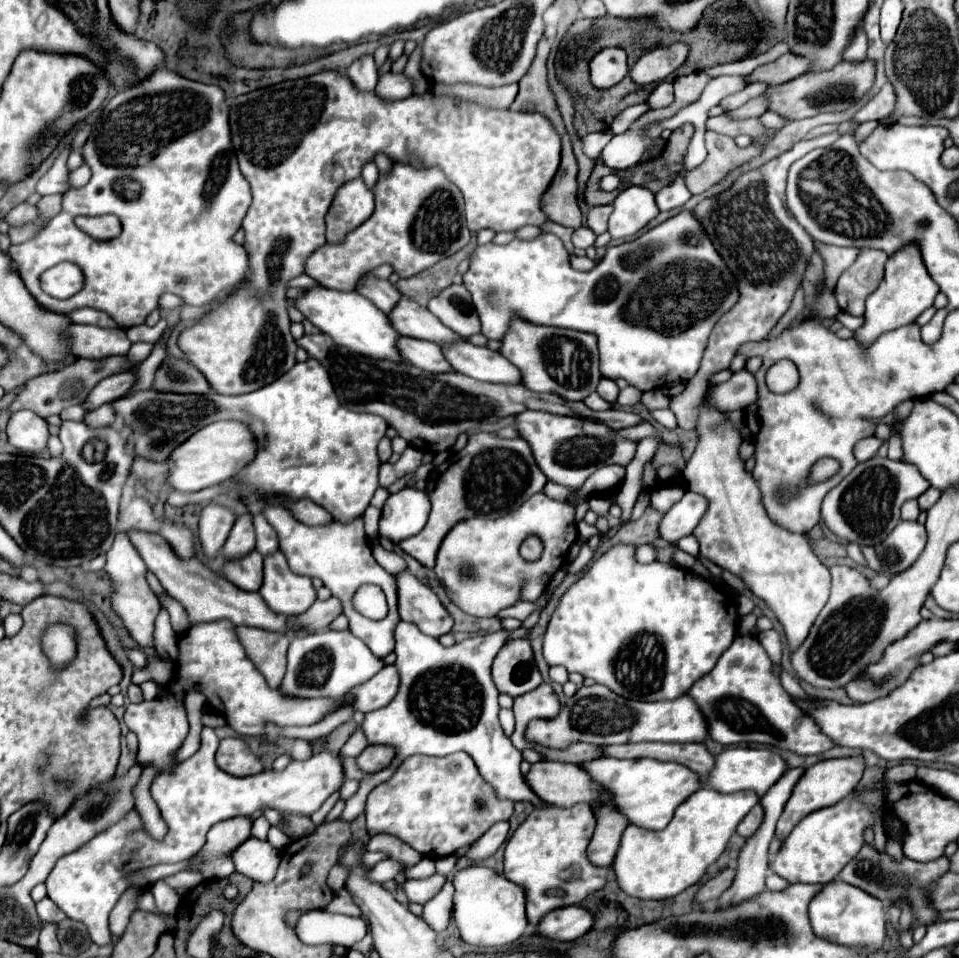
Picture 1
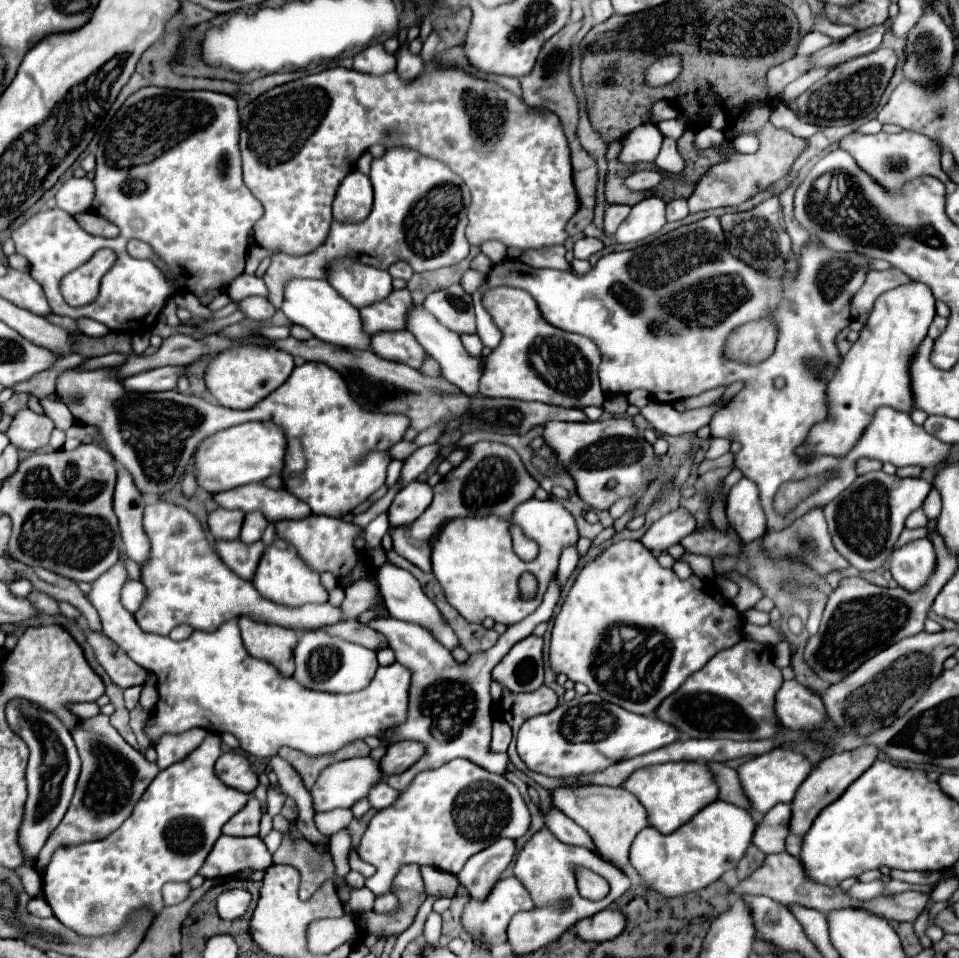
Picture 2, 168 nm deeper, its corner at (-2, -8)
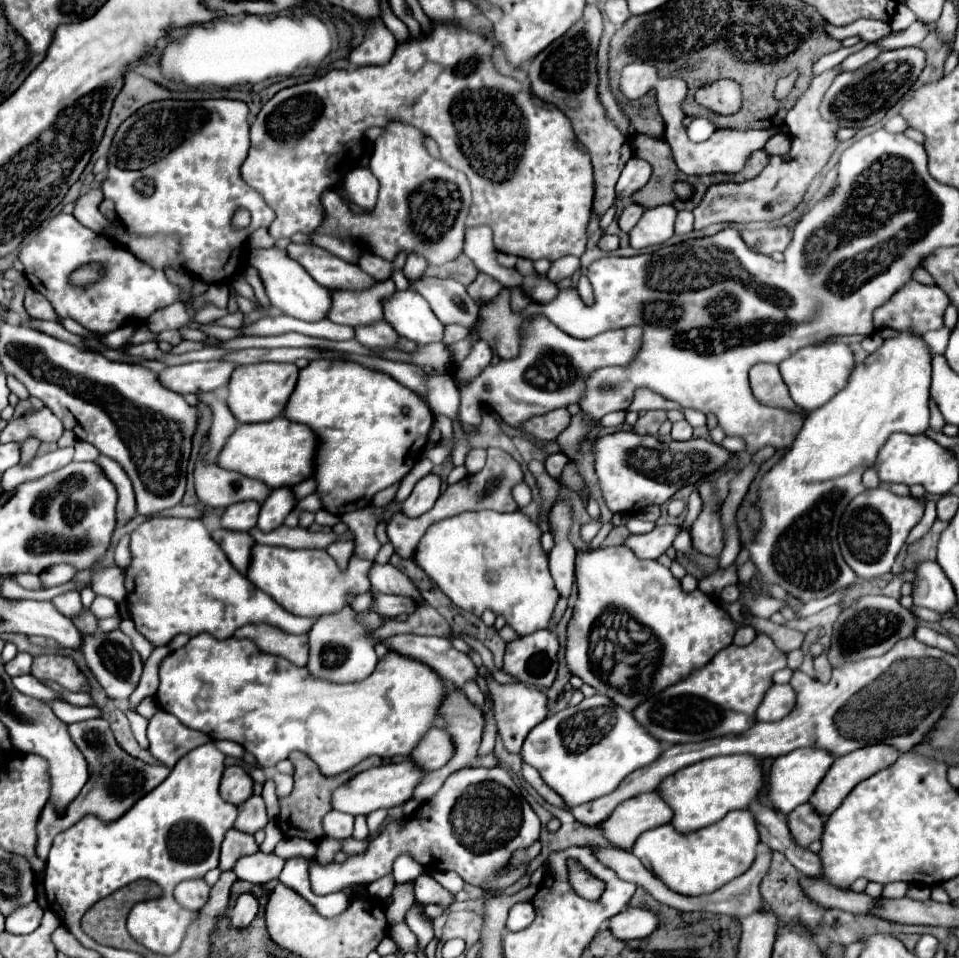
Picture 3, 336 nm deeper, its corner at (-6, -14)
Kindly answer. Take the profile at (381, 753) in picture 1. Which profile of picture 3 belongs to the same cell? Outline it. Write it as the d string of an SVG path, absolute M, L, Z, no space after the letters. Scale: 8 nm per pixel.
M431 728L427 732L427 738L423 738L423 742L417 744L411 758L431 772L445 766L453 754L455 748L451 734L447 734L443 728Z

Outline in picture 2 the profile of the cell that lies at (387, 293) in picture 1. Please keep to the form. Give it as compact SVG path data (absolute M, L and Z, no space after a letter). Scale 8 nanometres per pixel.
M349 258L337 260L333 264L329 284L355 308L365 308L385 300L393 292L391 276L387 270L363 266Z

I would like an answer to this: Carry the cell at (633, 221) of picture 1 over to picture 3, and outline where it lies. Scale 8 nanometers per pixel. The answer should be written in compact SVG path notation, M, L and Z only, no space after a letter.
M657 206L657 208L645 210L643 218L629 232L631 246L641 250L647 246L665 244L673 236L675 216L677 216L675 206Z

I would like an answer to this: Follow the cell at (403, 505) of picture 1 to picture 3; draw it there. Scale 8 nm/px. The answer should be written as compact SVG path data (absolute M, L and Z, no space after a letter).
M427 474L415 484L411 496L403 502L401 510L403 510L403 514L407 514L411 518L421 516L433 508L439 494L441 494L441 476Z

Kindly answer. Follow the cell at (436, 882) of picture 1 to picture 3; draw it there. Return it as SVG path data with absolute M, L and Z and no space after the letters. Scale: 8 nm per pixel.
M403 854L395 860L393 864L393 878L397 882L399 876L405 876L405 878L417 878L419 874L423 874L423 866L419 866L419 862L415 862L409 854Z

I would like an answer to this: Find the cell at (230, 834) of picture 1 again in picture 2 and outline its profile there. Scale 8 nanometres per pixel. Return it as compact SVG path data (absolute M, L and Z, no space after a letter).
M251 798L249 804L223 826L223 834L227 834L227 836L257 836L259 820L261 820L259 802L257 802L257 798Z

